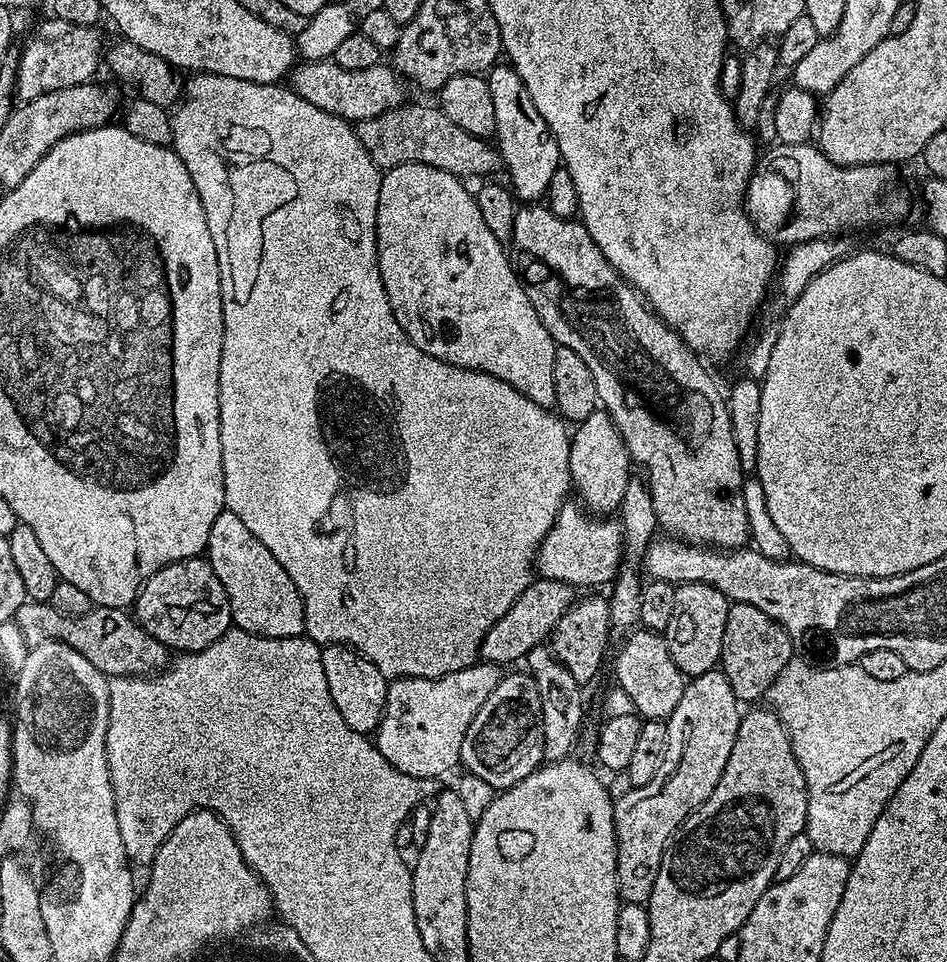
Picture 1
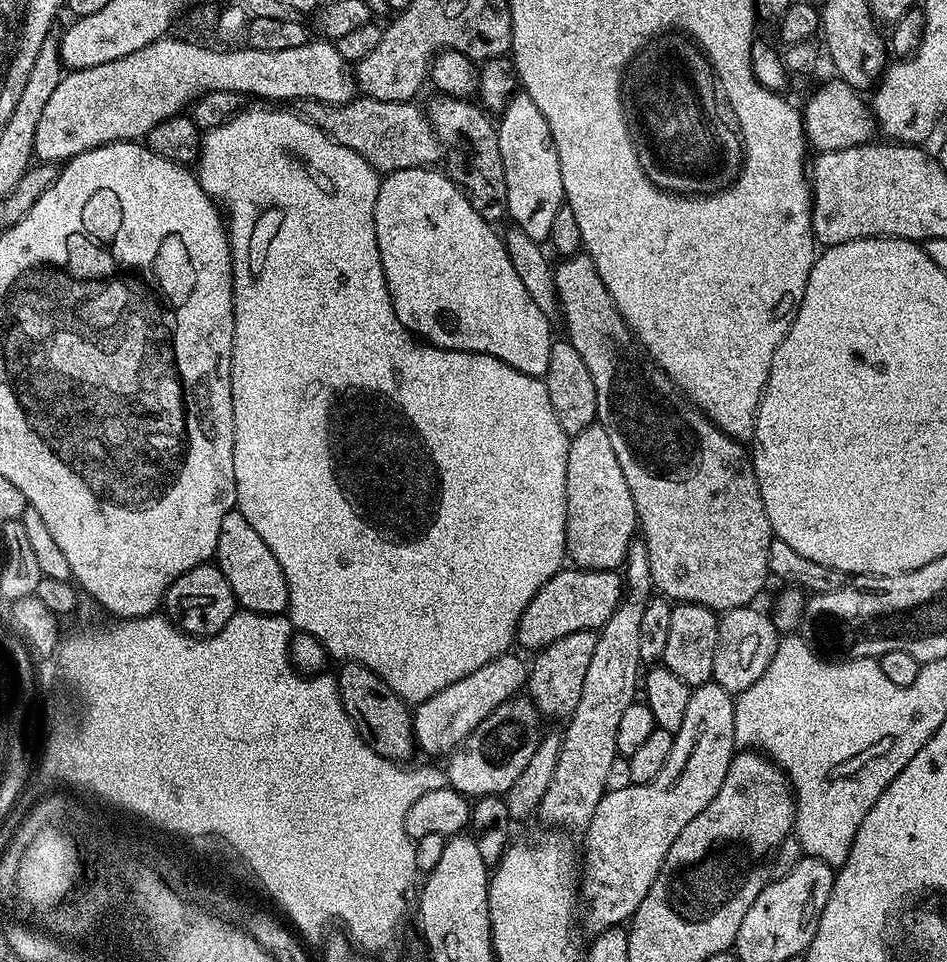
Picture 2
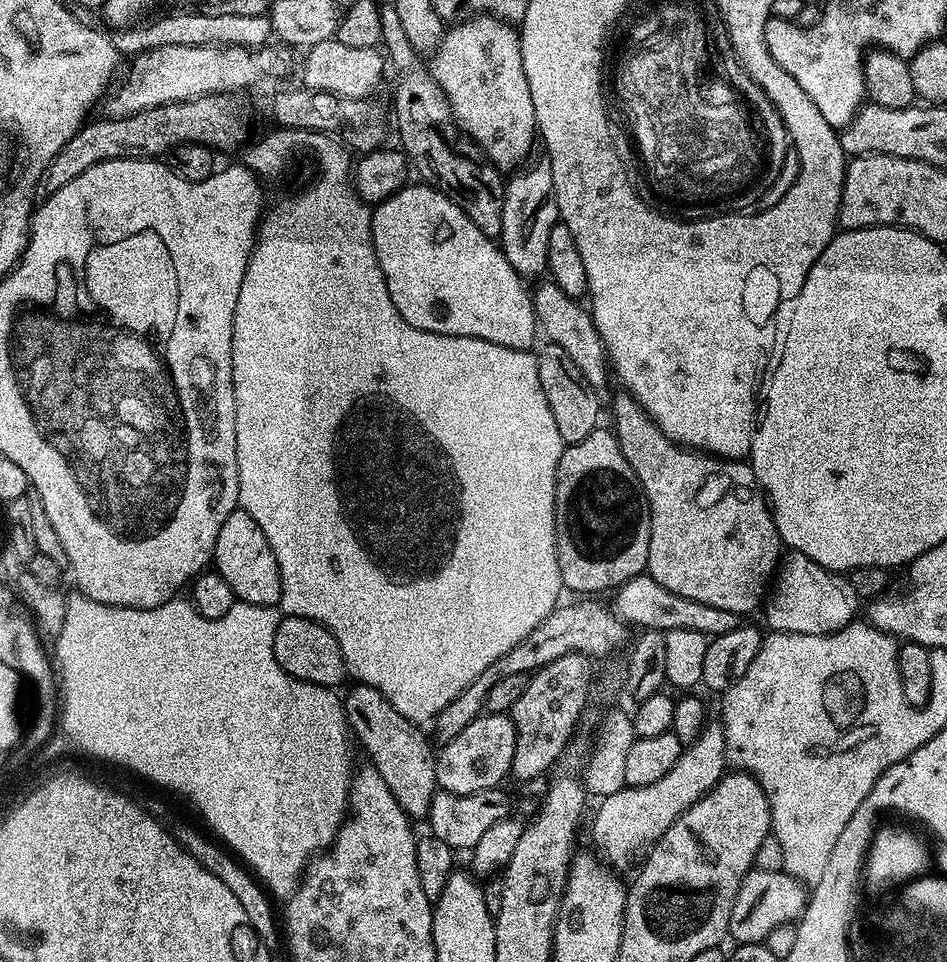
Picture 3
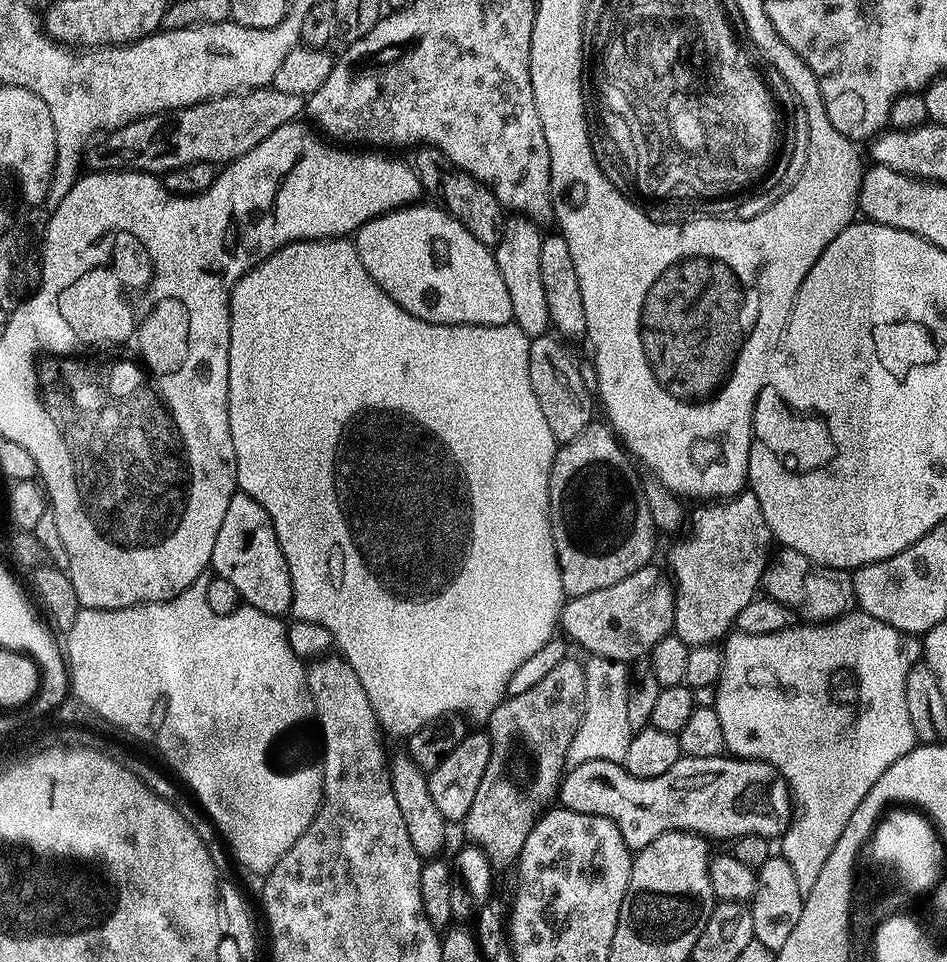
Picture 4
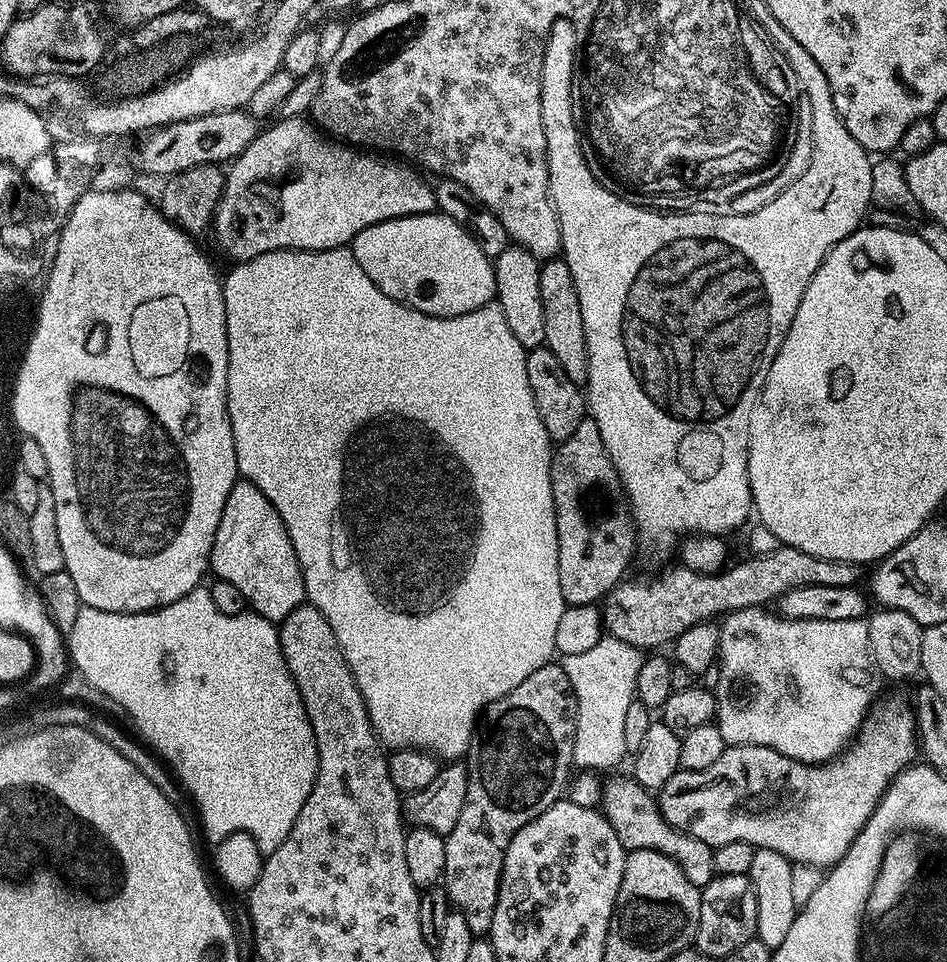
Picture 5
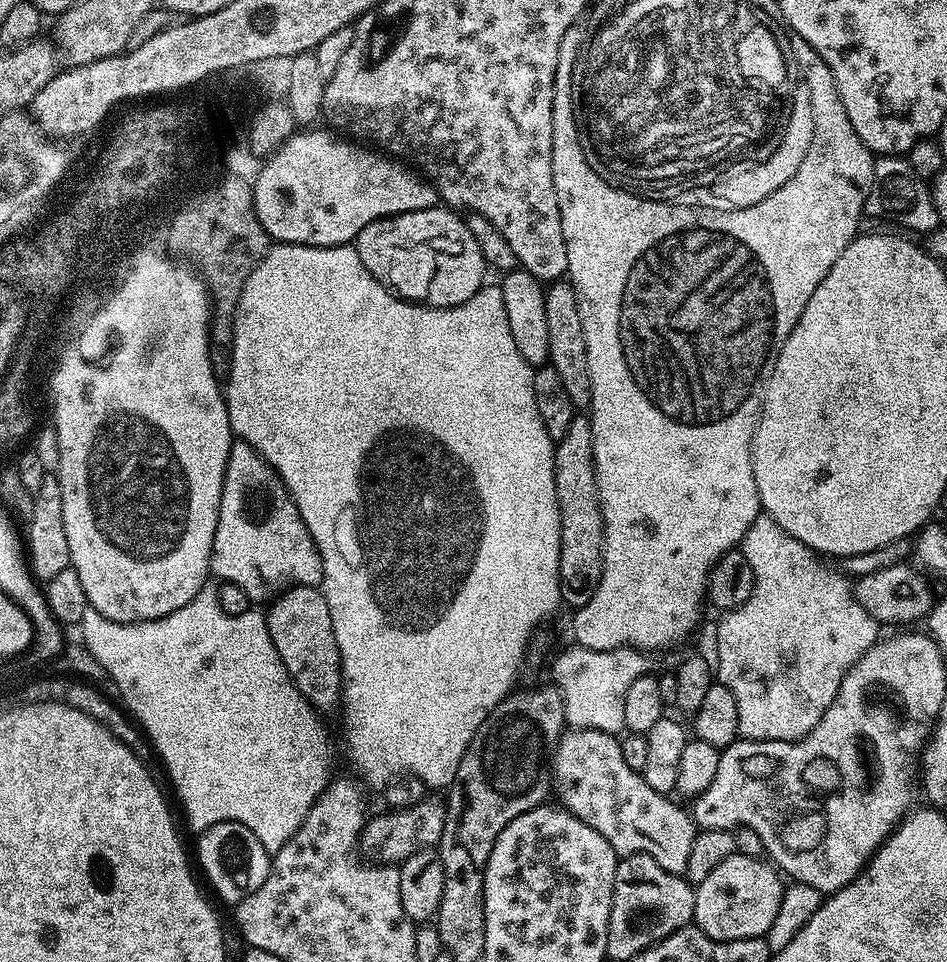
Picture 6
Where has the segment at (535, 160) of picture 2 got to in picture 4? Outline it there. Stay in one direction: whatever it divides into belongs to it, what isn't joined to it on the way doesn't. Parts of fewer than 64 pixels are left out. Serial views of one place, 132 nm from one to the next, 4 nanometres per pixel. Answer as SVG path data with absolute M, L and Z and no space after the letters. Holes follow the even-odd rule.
M512 214L503 221L500 241L494 245L496 268L500 271L500 277L506 286L506 294L510 294L510 310L512 311L511 323L522 329L524 335L529 338L545 335L550 328L548 322L550 310L546 306L546 290L542 290L542 270L538 266L541 239L541 229L533 224L528 217Z

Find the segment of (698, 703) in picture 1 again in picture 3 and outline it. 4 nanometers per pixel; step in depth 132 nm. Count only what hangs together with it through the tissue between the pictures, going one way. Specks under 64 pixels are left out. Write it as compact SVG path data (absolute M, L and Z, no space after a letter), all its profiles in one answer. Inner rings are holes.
M712 718L705 723L700 737L681 751L670 774L658 778L658 782L650 782L650 786L625 786L620 792L605 796L597 803L600 805L597 806L596 817L592 820L595 851L613 869L626 867L636 855L639 857L662 834L666 834L666 830L670 830L673 822L687 808L694 806L706 793L711 792L725 772L724 726L719 719Z

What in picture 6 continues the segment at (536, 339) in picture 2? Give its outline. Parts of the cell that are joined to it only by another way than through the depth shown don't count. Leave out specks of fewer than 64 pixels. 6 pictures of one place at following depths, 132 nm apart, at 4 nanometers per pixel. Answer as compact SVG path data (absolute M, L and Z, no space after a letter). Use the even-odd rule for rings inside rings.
M437 206L370 222L354 241L358 258L378 282L405 300L426 301L430 308L458 306L484 287L486 265L474 234L456 216L455 211Z

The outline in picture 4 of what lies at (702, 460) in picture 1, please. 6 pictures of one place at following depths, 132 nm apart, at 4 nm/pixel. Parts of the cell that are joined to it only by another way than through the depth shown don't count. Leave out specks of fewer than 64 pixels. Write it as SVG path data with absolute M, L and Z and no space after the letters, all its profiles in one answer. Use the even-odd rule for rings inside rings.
M750 490L737 492L736 495L727 497L715 502L704 502L699 505L700 508L692 516L692 525L688 528L688 533L673 546L668 552L668 568L672 571L671 579L674 581L675 600L673 602L673 622L671 631L676 637L689 648L697 648L703 644L716 644L723 641L729 635L730 629L735 625L738 614L745 608L750 601L757 599L758 589L761 587L761 580L769 563L768 559L768 540L770 544L770 533L766 526L766 518L762 514L762 506L758 498Z

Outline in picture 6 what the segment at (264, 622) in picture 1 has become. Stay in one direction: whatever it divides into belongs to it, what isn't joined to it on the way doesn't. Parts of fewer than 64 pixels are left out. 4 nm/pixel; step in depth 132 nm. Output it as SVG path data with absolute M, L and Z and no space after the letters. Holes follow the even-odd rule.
M245 440L233 443L226 462L210 572L217 581L242 586L252 602L271 602L280 593L295 588L297 584L315 588L323 585L326 580L320 551L316 548L314 538L310 538L306 522L302 522L302 514L298 514L298 506L294 506L294 498L290 498L280 475Z

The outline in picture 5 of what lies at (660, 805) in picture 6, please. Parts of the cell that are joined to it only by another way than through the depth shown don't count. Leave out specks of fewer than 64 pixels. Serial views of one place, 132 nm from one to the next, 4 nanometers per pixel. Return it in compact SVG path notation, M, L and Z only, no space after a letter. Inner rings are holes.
M616 776L613 780L605 779L603 781L599 803L599 807L610 822L610 826L614 826L624 849L645 848L662 852L675 861L682 870L682 874L686 874L686 878L694 887L705 888L711 882L712 877L717 875L712 857L714 849L698 838L671 828L660 812L659 803L654 799L653 793L649 789L643 788L635 778L625 776Z

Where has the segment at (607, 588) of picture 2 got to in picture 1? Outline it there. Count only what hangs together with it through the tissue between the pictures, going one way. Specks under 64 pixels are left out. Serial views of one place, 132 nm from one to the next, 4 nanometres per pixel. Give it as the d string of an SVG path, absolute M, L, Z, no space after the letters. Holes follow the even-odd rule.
M533 579L527 590L516 599L514 606L510 606L510 610L506 610L506 614L502 614L502 618L498 618L498 622L490 629L480 647L480 656L487 663L501 666L512 664L515 660L523 661L530 654L530 650L541 647L551 637L577 596L577 589L566 582Z

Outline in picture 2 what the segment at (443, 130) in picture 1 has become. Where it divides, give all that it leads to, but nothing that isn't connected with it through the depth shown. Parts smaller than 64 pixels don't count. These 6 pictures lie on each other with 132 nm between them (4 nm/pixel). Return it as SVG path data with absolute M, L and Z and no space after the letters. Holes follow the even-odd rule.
M356 98L347 104L323 104L317 100L306 100L299 105L299 115L310 121L318 130L322 130L334 142L354 150L354 154L362 154L366 162L376 169L377 173L387 174L406 170L407 168L427 168L439 165L442 160L442 145L436 132L432 129L432 123L428 120L423 107L415 108L415 103L409 102L382 102L381 100L369 100Z

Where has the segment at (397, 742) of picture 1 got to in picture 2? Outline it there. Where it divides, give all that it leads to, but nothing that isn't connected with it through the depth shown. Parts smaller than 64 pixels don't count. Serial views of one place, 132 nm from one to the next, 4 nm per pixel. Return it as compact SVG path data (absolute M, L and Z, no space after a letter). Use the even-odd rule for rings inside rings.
M505 654L486 662L486 666L478 666L474 674L466 674L466 678L458 678L454 686L446 686L446 690L438 690L421 704L415 705L412 712L412 729L416 735L416 747L428 756L447 757L456 751L456 747L475 730L481 722L502 702L512 699L527 685L529 665L524 664L520 656Z

